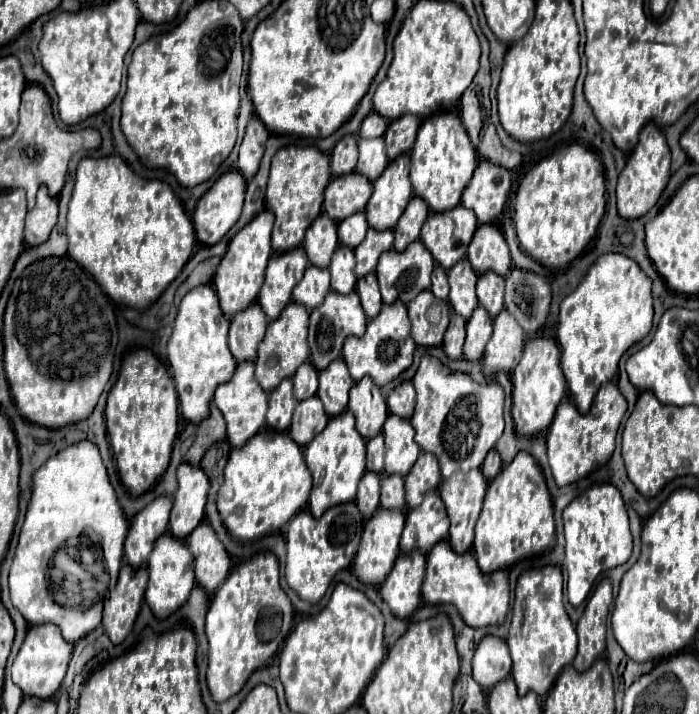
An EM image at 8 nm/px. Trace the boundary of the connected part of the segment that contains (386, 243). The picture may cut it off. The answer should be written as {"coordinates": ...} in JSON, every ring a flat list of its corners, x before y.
{"coordinates":[[369,227,365,241,355,249,355,273,359,277,363,277,363,275,375,271,379,255,391,247,393,247,393,231,391,229,377,231,377,229]]}

